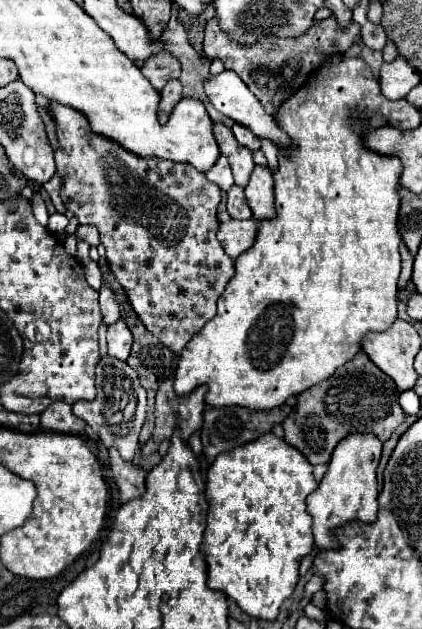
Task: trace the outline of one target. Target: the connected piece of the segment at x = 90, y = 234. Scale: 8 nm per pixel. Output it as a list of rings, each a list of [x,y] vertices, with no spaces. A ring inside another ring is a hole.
[[[78,226],[78,228],[76,228],[76,238],[88,242],[90,246],[98,246],[98,244],[100,244],[98,228],[94,228],[94,226]]]

